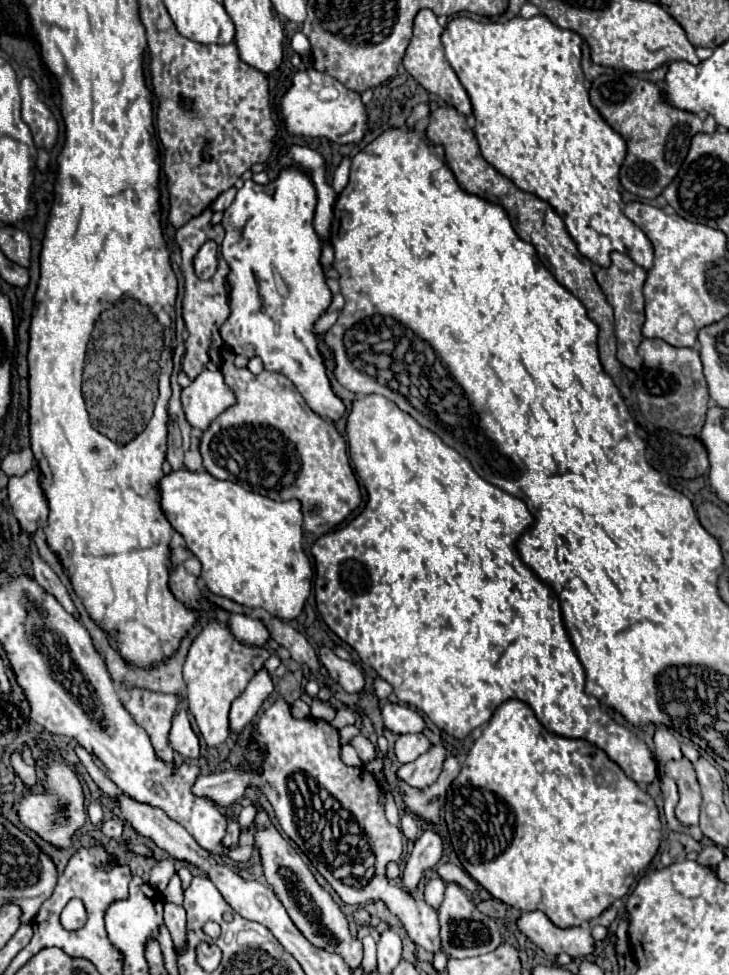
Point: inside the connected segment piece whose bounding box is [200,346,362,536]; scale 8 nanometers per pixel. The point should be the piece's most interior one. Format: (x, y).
(270, 442)

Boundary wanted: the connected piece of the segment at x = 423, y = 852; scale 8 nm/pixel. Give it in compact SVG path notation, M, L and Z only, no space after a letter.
M424 830L422 836L416 840L414 850L412 850L412 854L406 862L404 874L402 874L402 882L404 882L406 890L410 890L410 892L416 890L416 886L422 878L422 872L426 868L434 868L440 862L442 852L444 852L442 838L434 830Z

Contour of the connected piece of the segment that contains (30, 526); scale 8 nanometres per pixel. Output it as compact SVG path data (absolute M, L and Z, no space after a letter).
M28 470L24 476L10 476L8 502L20 526L28 532L36 532L46 524L48 504L40 486L40 472Z

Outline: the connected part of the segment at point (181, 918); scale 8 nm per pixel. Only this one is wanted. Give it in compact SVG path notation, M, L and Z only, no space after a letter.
M166 902L164 904L164 924L172 934L174 948L178 952L184 952L186 950L186 910L182 906Z

